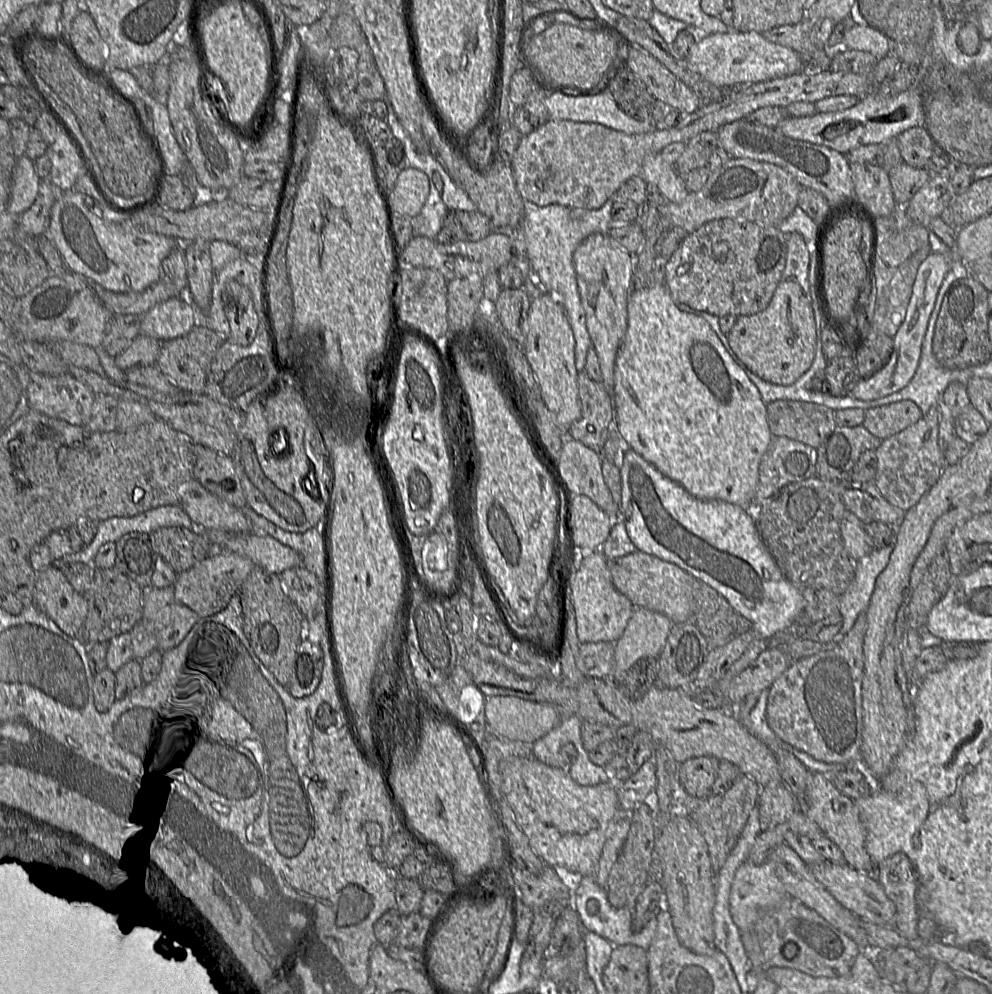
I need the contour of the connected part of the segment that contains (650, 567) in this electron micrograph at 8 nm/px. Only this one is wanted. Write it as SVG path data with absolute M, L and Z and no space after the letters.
M638 550L622 557L607 559L607 567L615 588L630 599L634 608L642 607L659 612L668 617L672 624L692 622L691 586L696 578L675 564Z

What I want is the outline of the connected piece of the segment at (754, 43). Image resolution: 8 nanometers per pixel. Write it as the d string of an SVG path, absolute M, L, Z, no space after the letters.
M736 30L698 37L690 48L687 61L703 78L723 89L784 78L804 69L800 55L794 50L767 40L762 33Z

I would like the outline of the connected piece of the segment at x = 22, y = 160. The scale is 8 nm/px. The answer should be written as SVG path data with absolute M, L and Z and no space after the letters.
M26 155L17 158L12 172L11 196L7 207L13 216L19 216L33 205L40 181L35 162Z

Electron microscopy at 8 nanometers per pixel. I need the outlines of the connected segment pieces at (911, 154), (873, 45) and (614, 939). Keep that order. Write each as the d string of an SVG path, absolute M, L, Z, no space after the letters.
M925 126L911 127L896 137L903 161L915 168L926 168L935 142Z
M851 24L846 30L843 46L869 52L878 60L882 60L890 52L888 37L883 32L859 24Z
M595 876L582 878L574 898L573 908L580 918L584 932L596 933L613 946L631 944L647 951L656 932L656 918L652 918L641 931L634 932L632 929L632 909L613 907L608 900L606 889L596 882Z

